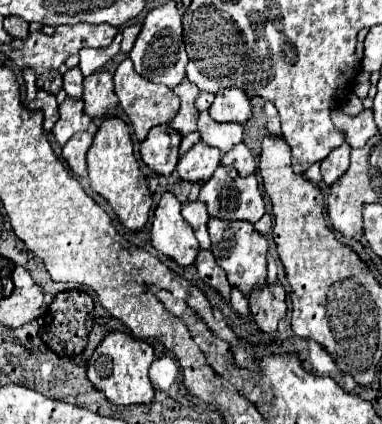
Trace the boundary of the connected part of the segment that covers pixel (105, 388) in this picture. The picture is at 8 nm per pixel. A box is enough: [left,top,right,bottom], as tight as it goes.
[88,330,154,404]

